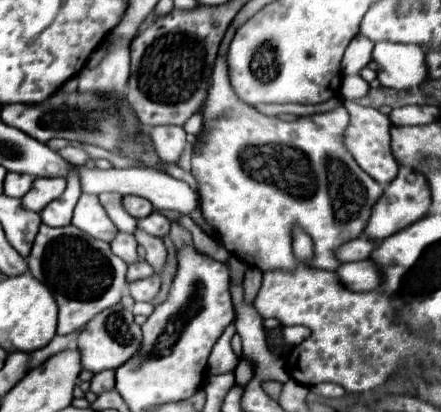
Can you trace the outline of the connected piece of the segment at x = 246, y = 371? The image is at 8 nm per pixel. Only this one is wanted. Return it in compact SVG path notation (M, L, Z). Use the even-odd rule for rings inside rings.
M240 358L239 364L234 371L235 373L235 382L239 384L239 386L246 386L247 382L251 380L254 374L253 364L248 360Z

